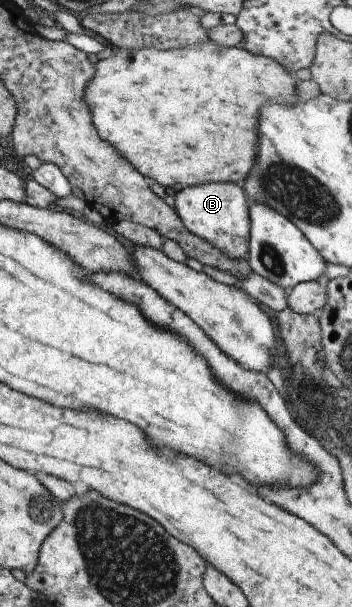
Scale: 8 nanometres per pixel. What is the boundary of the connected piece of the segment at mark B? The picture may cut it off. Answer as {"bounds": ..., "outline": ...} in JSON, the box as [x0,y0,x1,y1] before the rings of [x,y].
{"bounds":[173,182,250,260],"outline":[[[218,182],[198,184],[175,192],[173,199],[174,212],[190,234],[206,240],[226,258],[232,260],[246,258],[250,224],[248,224],[248,207],[240,186],[236,183]]]}

